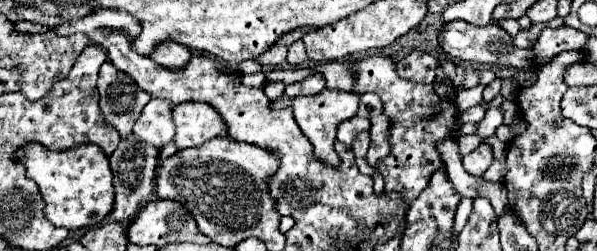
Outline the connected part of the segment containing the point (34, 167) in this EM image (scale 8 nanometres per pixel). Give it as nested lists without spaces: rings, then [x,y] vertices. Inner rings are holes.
[[[30,144],[20,152],[26,174],[38,184],[46,202],[46,216],[54,226],[68,230],[100,224],[114,206],[112,170],[108,156],[94,144],[82,144],[66,152],[50,152],[38,144]]]

